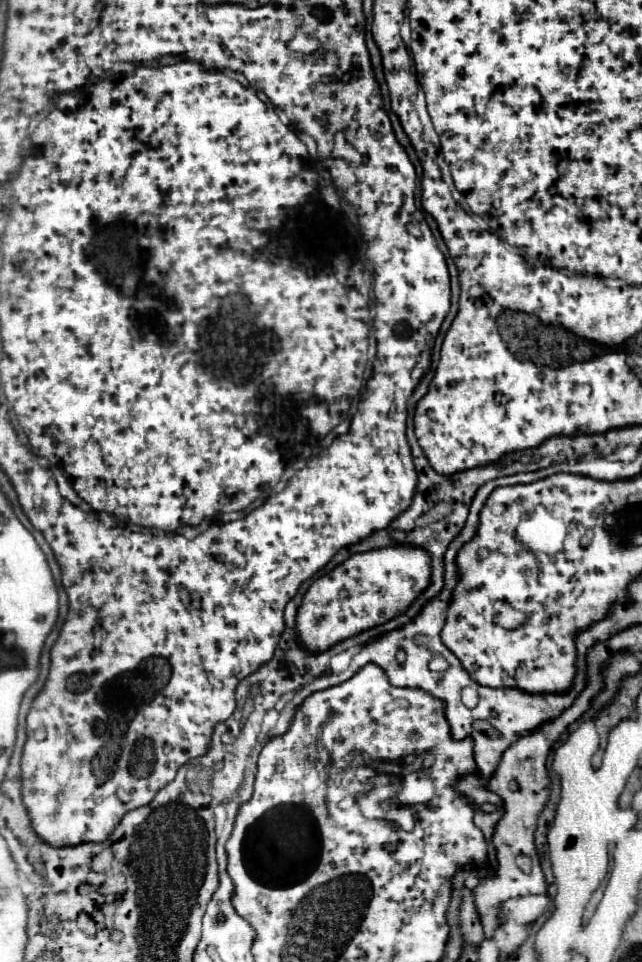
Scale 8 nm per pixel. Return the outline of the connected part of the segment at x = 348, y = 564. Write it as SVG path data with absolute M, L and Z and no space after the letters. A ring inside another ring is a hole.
M390 545L382 549L372 549L366 553L354 553L344 563L340 563L334 571L328 575L318 577L308 593L304 595L304 601L296 613L296 637L302 649L308 649L310 653L322 653L330 647L342 643L348 637L354 637L362 631L368 631L376 625L382 625L396 617L398 613L406 613L406 609L418 599L420 593L424 593L430 587L432 577L432 557L424 547L416 545Z

